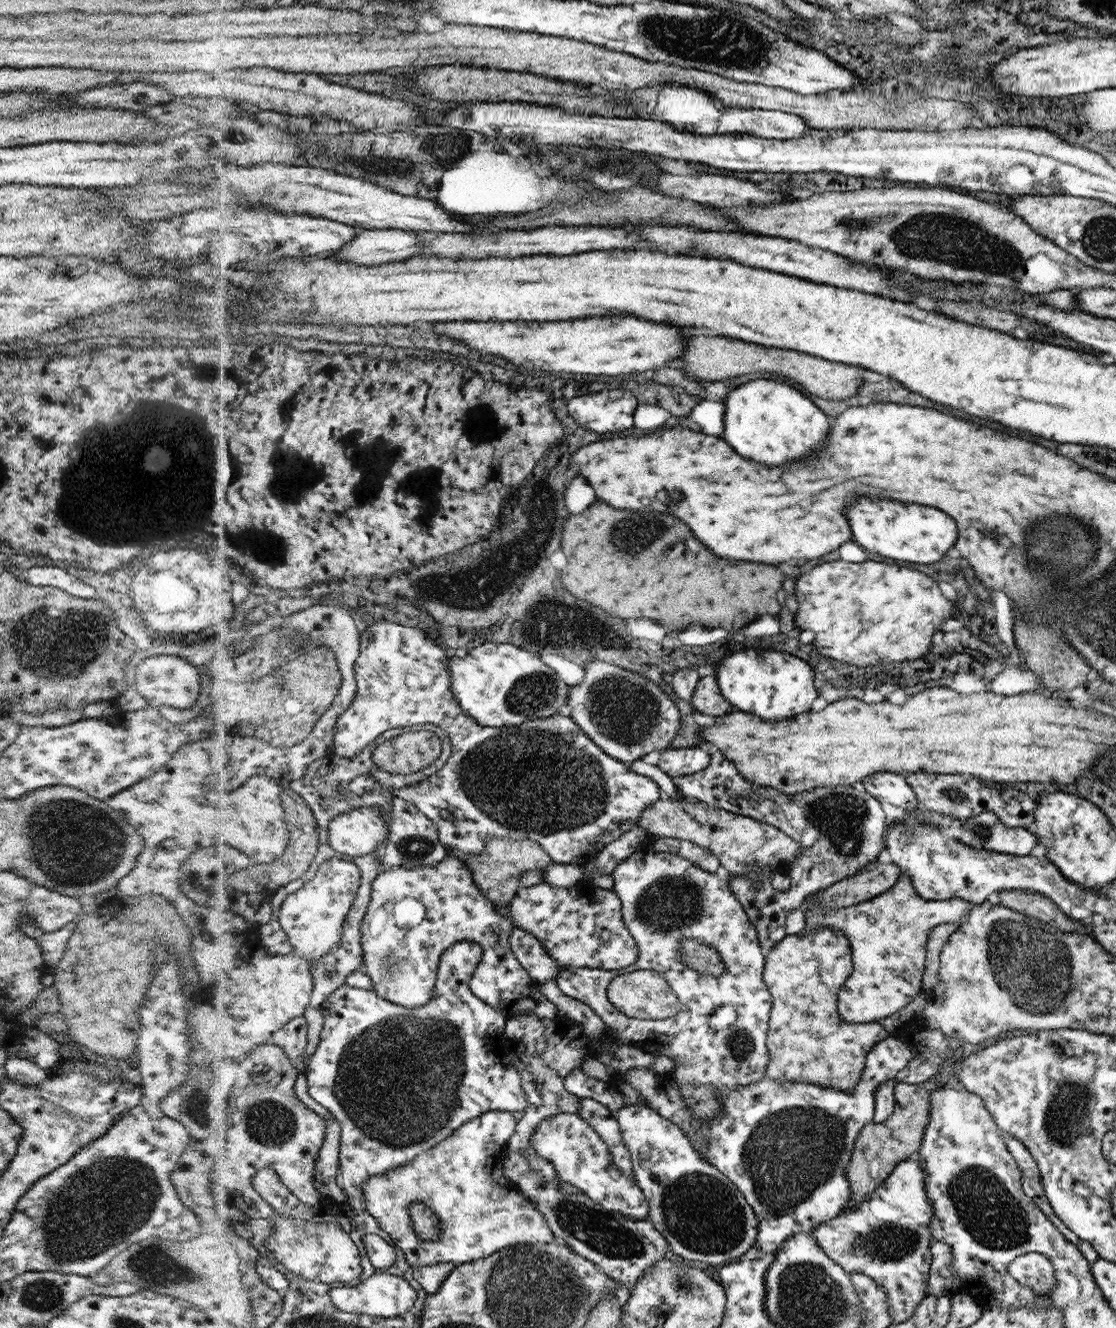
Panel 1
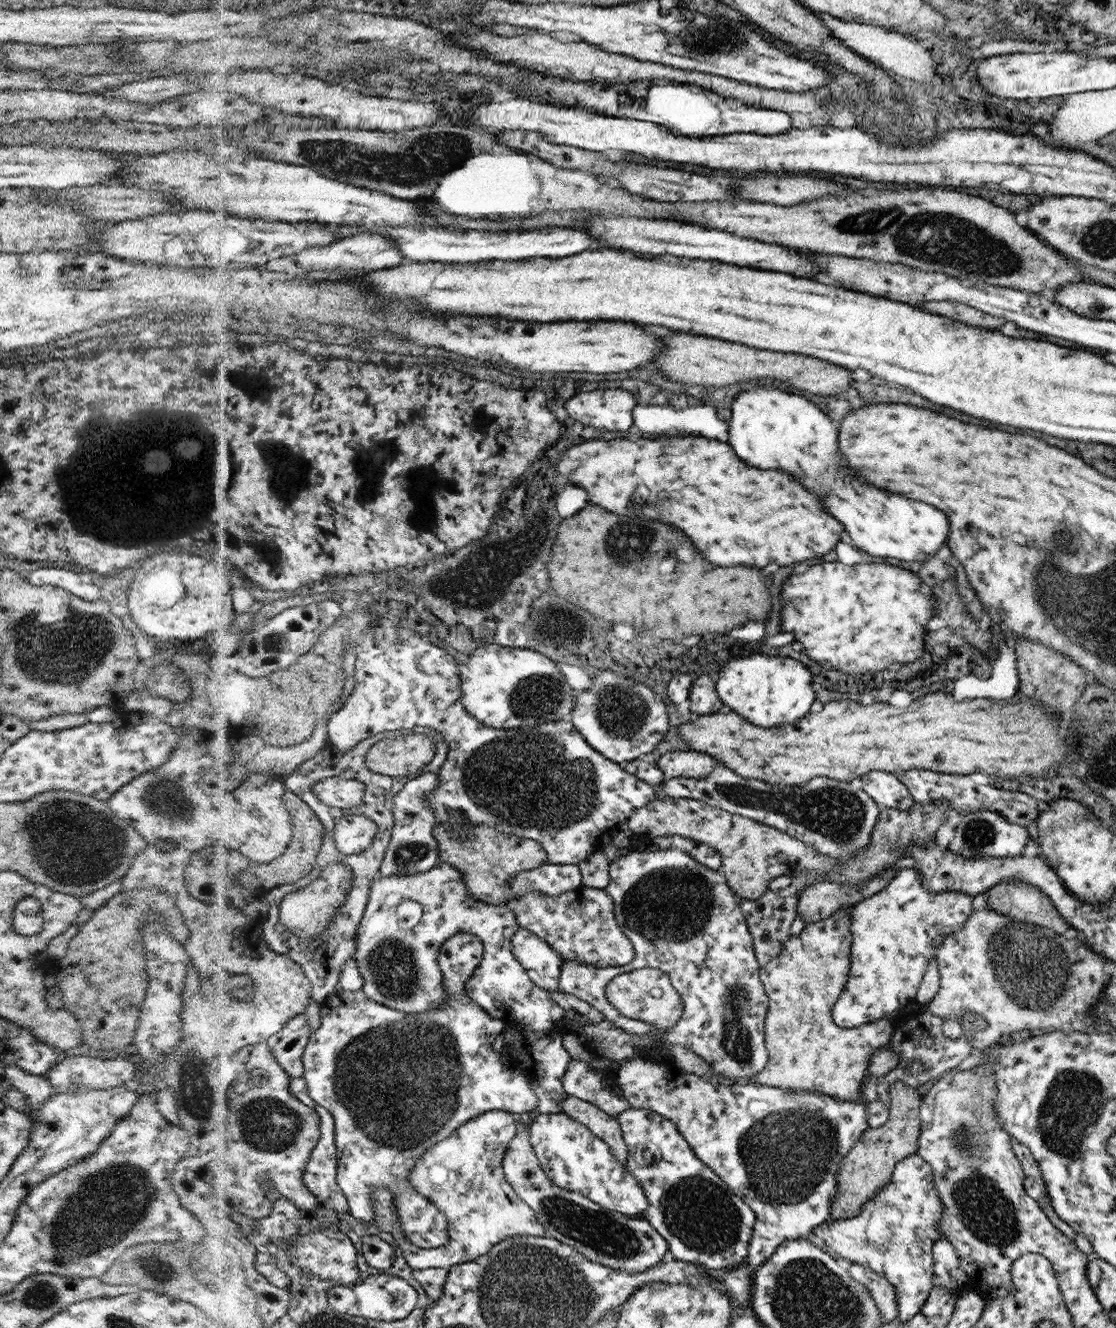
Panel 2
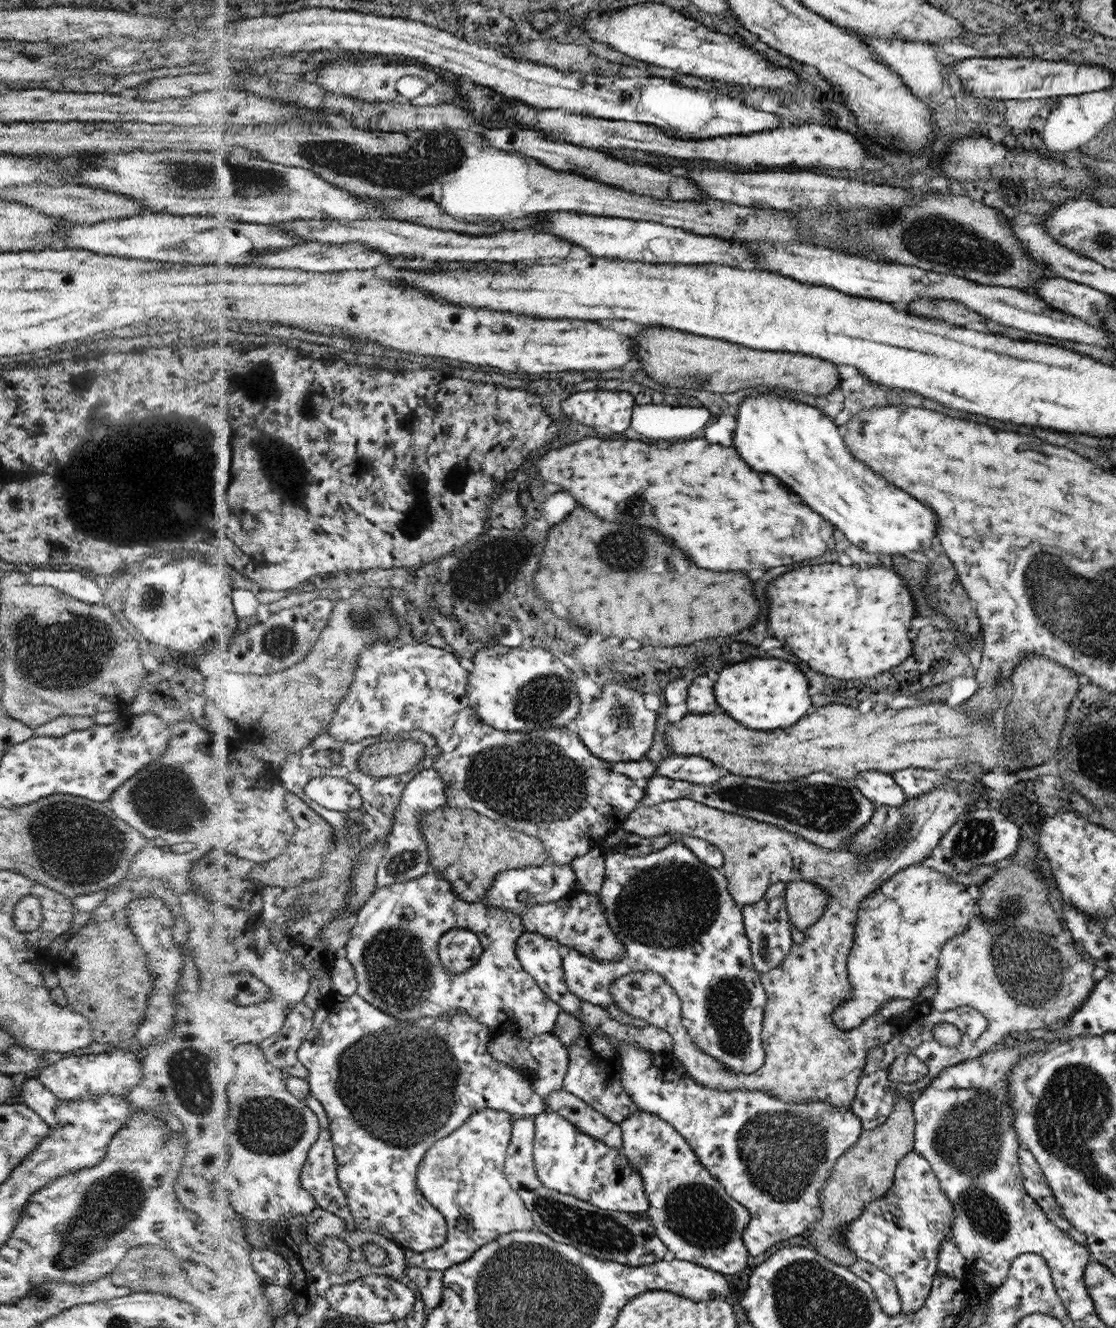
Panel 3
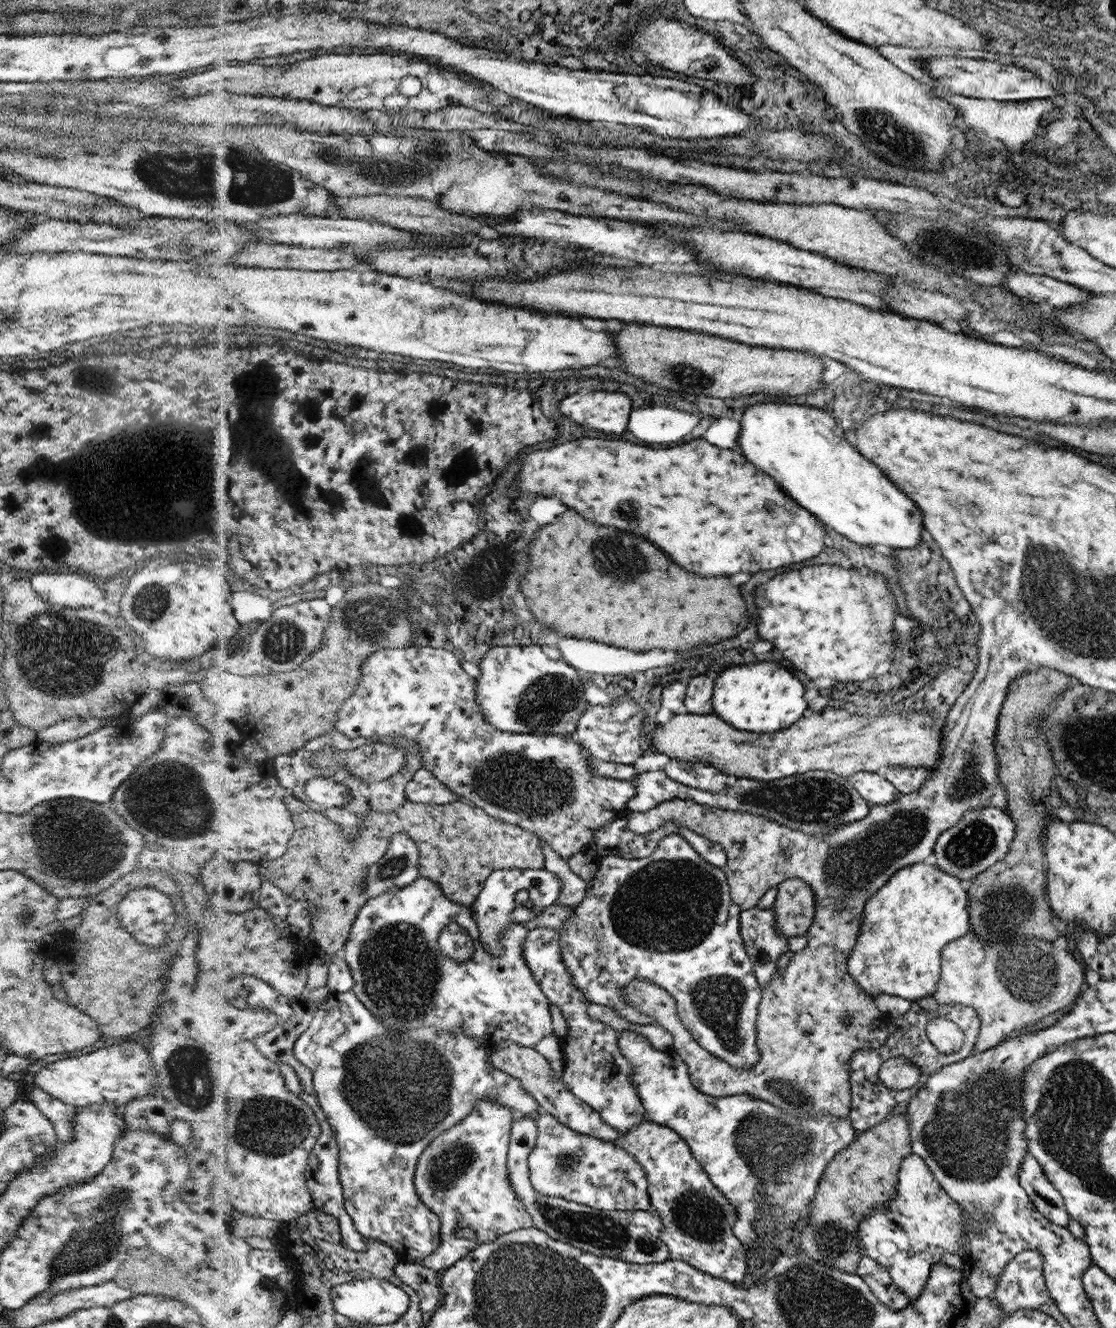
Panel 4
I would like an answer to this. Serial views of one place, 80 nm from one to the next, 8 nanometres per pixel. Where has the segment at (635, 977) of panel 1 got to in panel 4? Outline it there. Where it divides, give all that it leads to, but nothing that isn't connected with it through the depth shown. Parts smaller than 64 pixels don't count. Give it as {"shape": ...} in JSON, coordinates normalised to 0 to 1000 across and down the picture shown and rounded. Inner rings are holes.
{"shape":[[[849,557],[849,566],[845,566],[838,578],[832,579],[832,585],[822,595],[813,598],[806,597],[797,605],[780,607],[775,616],[759,620],[746,628],[735,632],[716,625],[705,624],[705,622],[685,614],[636,608],[621,602],[601,602],[591,605],[582,611],[564,611],[560,620],[562,625],[567,628],[580,629],[591,622],[601,619],[643,636],[651,645],[651,651],[647,654],[653,664],[653,674],[664,685],[677,683],[688,669],[693,669],[706,660],[717,661],[728,670],[730,685],[728,694],[720,703],[723,706],[721,713],[709,718],[703,731],[695,731],[693,737],[684,742],[687,745],[684,745],[684,759],[680,759],[680,789],[684,789],[684,798],[680,798],[680,801],[660,805],[634,793],[608,767],[603,752],[595,744],[586,739],[569,736],[559,742],[559,755],[569,757],[573,762],[582,764],[588,772],[596,774],[602,780],[600,790],[615,800],[618,816],[626,822],[644,827],[669,824],[689,829],[713,842],[731,842],[737,839],[744,839],[754,843],[761,840],[761,798],[766,791],[788,789],[793,785],[796,779],[794,770],[789,768],[789,763],[783,753],[766,741],[759,732],[759,722],[768,709],[776,678],[802,657],[815,653],[815,651],[827,650],[835,642],[841,630],[853,623],[866,611],[877,609],[886,604],[892,589],[892,572],[892,566],[852,566],[852,557]]]}

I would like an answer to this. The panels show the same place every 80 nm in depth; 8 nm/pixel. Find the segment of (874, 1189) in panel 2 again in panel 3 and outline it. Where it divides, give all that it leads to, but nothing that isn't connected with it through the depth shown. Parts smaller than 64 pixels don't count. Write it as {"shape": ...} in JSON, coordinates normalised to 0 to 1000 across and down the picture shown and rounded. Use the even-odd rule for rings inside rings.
{"shape":[[[806,825],[800,831],[798,837],[794,843],[784,848],[777,850],[770,855],[764,863],[748,873],[741,892],[734,896],[734,906],[737,908],[737,915],[730,922],[723,926],[721,934],[727,936],[729,942],[741,949],[750,953],[761,955],[768,947],[757,938],[757,934],[754,931],[754,925],[757,922],[769,917],[773,913],[773,910],[784,903],[790,904],[801,891],[802,880],[814,867],[819,866],[819,838],[816,834],[818,825]]]}

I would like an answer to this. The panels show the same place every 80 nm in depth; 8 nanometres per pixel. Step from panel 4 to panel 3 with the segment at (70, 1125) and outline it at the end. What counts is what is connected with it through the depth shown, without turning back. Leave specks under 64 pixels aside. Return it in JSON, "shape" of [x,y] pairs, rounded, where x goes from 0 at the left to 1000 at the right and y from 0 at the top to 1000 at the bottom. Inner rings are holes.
{"shape":[[[24,810],[19,816],[18,825],[22,831],[37,843],[42,846],[43,849],[48,849],[52,846],[50,841],[51,827],[46,824],[31,810]]]}

